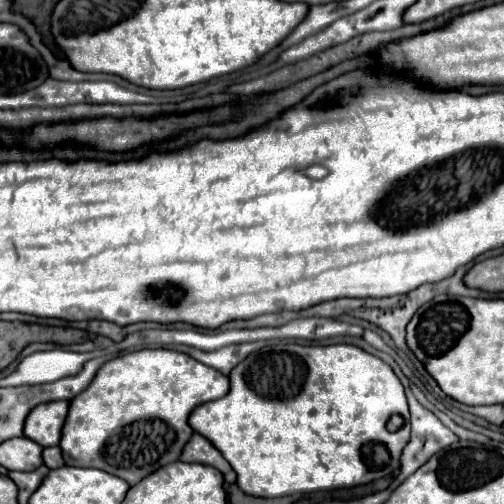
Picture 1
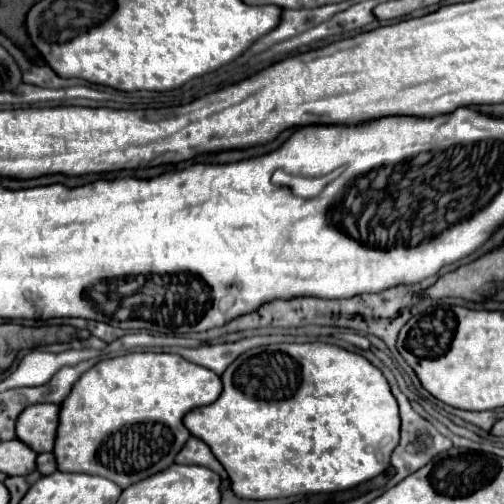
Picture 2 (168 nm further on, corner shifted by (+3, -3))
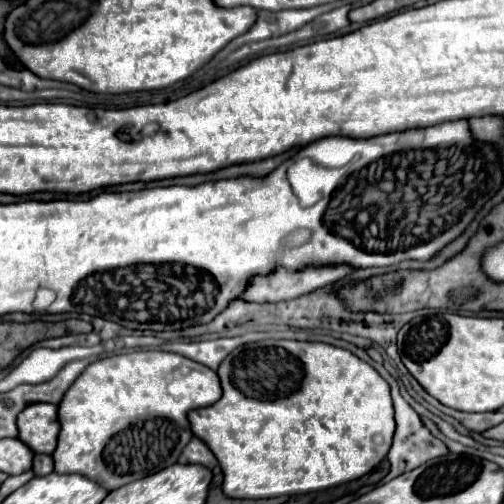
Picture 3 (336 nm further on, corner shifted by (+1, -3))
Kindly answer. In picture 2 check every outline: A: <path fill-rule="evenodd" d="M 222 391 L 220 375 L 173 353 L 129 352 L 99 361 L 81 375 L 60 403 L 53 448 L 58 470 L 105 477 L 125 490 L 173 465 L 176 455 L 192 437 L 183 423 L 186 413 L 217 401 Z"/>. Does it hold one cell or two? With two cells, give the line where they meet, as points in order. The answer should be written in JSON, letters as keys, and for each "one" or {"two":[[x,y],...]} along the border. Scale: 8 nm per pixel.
{"A":"one"}

